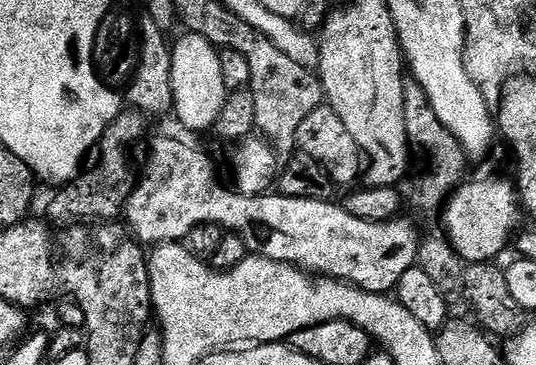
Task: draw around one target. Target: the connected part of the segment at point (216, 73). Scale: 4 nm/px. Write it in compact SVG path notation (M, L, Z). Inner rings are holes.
M186 32L172 42L171 87L173 88L172 112L177 113L181 125L193 133L212 130L223 109L227 90L223 83L223 70L219 67L221 54L216 45L207 43L203 35Z

